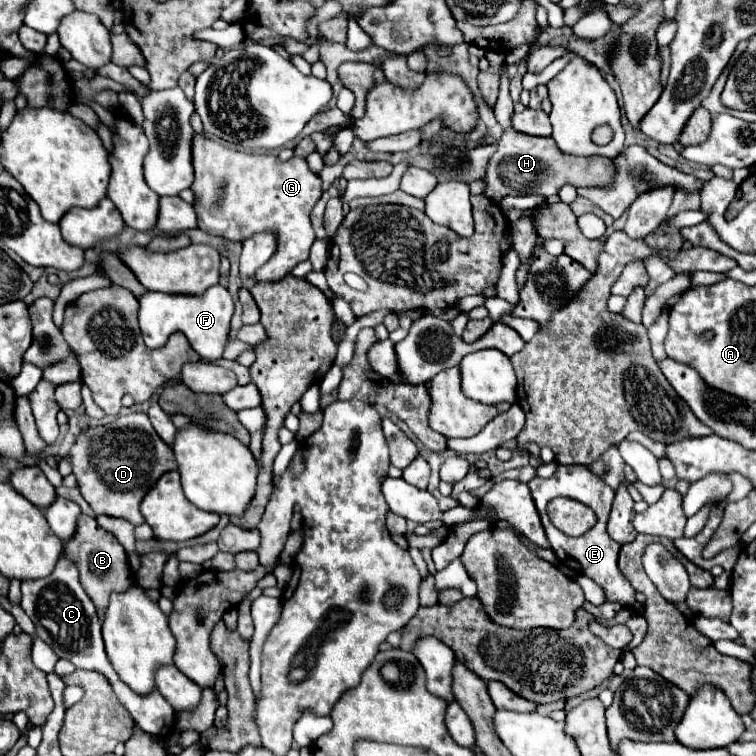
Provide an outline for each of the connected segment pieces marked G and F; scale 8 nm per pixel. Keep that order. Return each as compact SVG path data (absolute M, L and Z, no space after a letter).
M194 135L192 165L194 165L196 179L190 189L196 195L194 207L196 207L196 215L198 215L198 227L204 233L218 235L218 237L224 237L228 241L238 241L238 243L246 241L254 233L270 231L276 235L276 243L278 243L276 253L256 273L256 281L280 281L298 263L308 259L310 245L316 239L312 225L310 225L310 213L322 195L322 181L316 173L312 173L308 169L306 159L292 157L290 161L280 161L276 155L250 155L250 153L242 153L242 151L224 147L216 139Z
M212 285L210 289L206 289L206 293L198 297L148 291L138 301L140 301L140 313L138 313L140 331L146 347L150 349L164 347L174 331L182 331L188 337L192 349L200 355L200 359L210 363L222 359L230 335L230 319L234 313L234 301L226 287Z

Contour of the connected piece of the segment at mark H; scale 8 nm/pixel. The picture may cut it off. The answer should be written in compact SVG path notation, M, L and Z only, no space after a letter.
M500 65L500 101L494 105L494 115L498 123L504 129L504 135L498 141L498 151L488 163L486 169L486 197L490 201L500 203L502 197L506 195L542 195L550 197L560 191L562 185L574 185L574 187L600 187L606 189L614 183L614 159L594 155L594 157L576 157L576 155L566 155L558 149L556 141L549 137L537 137L532 135L522 135L514 129L510 129L510 111L512 111L512 101L510 101L510 79L508 79L508 65Z

